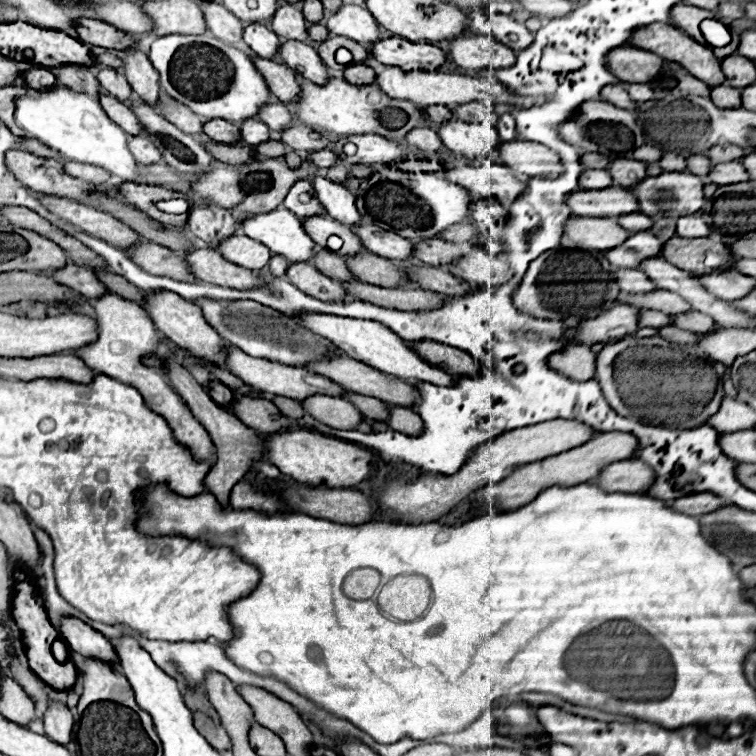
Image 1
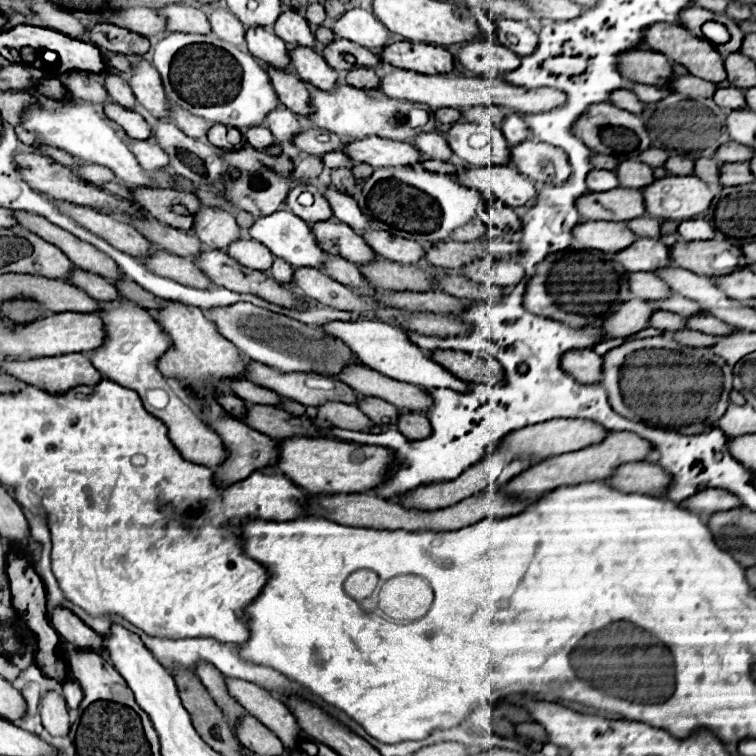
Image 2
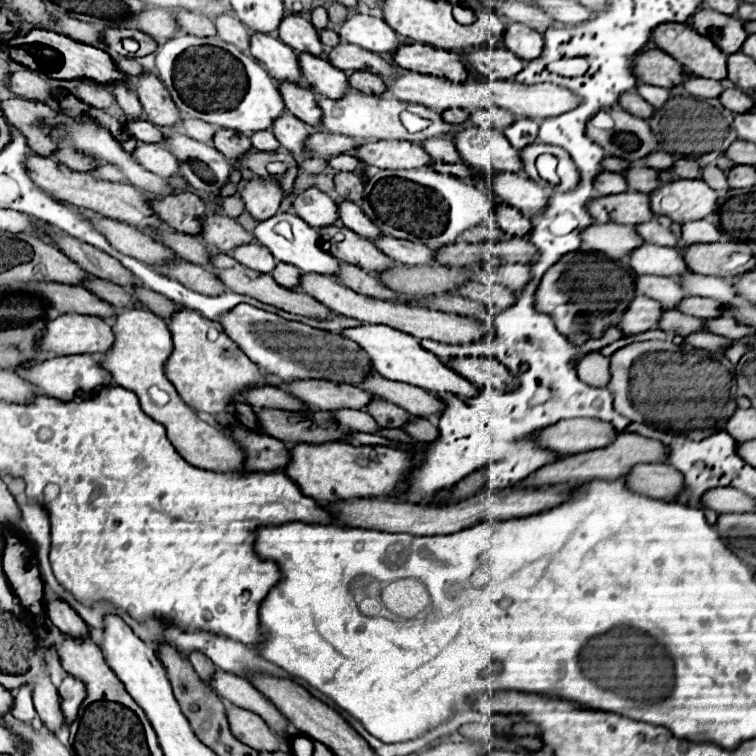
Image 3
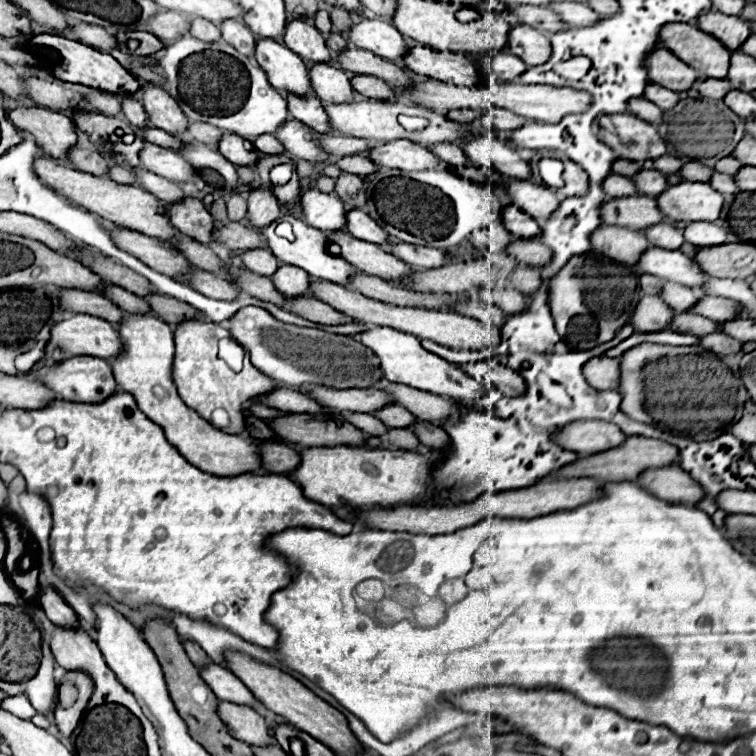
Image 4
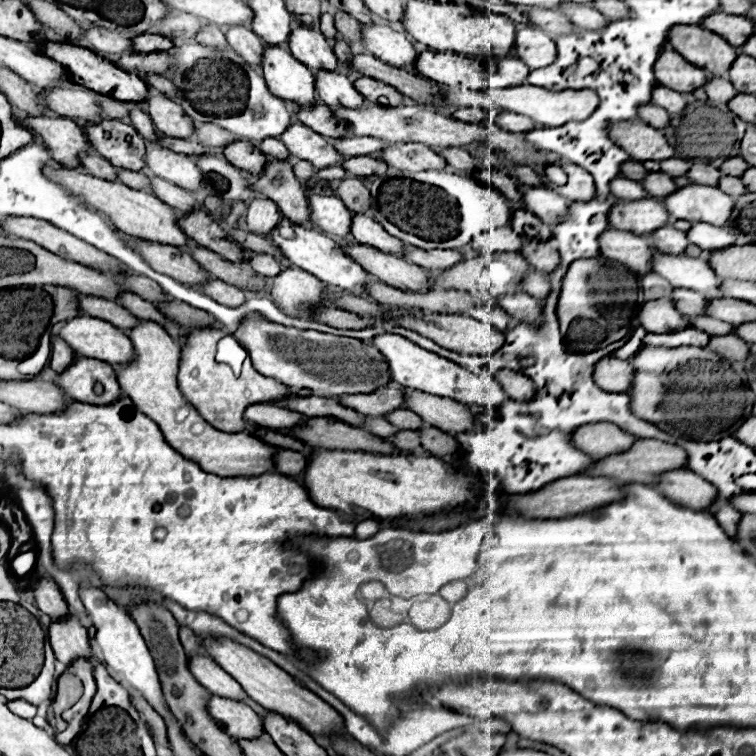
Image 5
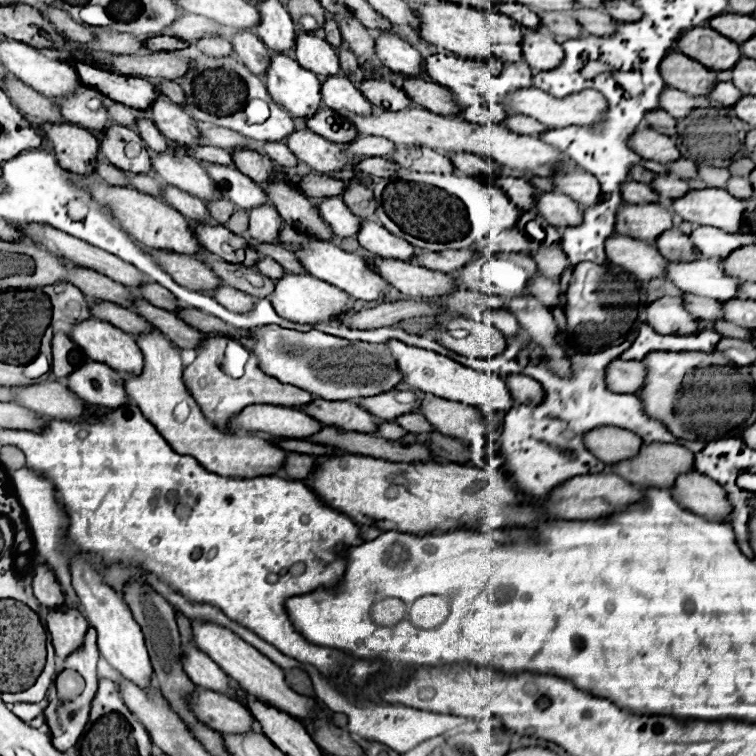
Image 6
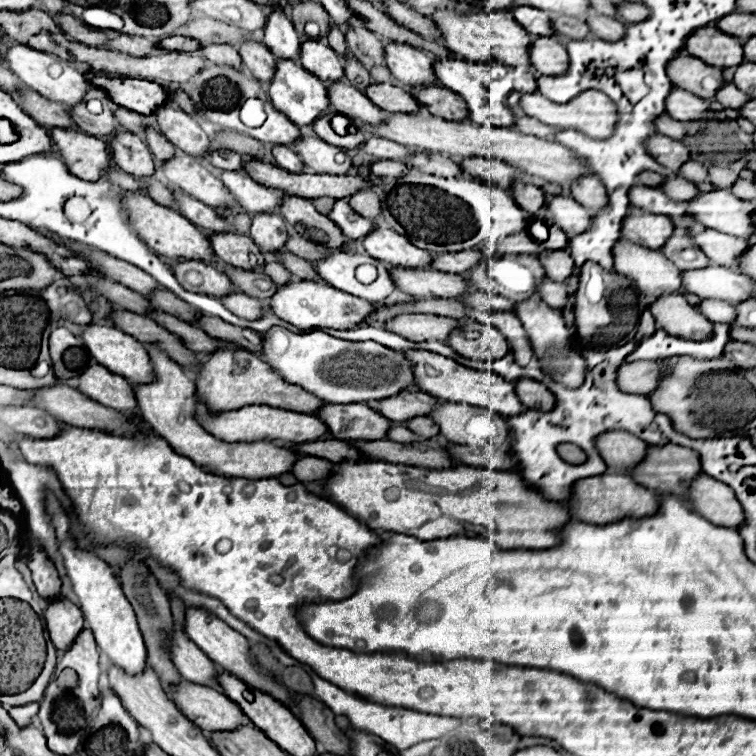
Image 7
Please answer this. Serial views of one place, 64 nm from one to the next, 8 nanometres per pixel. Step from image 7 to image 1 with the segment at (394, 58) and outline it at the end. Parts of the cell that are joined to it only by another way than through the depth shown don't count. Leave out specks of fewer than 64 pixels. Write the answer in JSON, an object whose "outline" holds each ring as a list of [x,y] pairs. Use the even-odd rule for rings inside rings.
{"outline":[[[344,4],[340,10],[328,16],[326,28],[332,34],[346,36],[350,40],[370,44],[380,40],[378,32],[378,22],[374,22],[374,16],[356,4]]]}

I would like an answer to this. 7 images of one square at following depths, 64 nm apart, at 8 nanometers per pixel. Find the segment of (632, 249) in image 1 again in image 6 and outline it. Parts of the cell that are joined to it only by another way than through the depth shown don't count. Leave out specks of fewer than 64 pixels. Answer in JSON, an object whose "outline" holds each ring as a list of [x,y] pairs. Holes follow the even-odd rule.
{"outline":[[[698,258],[694,262],[668,262],[666,278],[682,292],[718,300],[732,300],[740,282],[738,278],[726,276],[720,264],[710,258]]]}

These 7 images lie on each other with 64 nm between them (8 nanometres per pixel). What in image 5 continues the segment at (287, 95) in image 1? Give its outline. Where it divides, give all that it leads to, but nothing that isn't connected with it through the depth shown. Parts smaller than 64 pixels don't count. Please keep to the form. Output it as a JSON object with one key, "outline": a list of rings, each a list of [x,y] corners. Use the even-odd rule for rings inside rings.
{"outline":[[[312,104],[312,106],[300,106],[296,110],[296,118],[310,126],[314,132],[330,138],[340,138],[346,136],[346,128],[336,124],[334,116],[330,114],[330,108],[326,104]]]}

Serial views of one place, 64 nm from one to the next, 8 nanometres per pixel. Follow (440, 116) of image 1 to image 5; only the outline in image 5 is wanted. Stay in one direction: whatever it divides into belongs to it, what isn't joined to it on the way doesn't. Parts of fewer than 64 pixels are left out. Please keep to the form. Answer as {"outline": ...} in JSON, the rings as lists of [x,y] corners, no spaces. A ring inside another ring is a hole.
{"outline":[[[460,108],[452,114],[452,118],[460,120],[460,122],[472,122],[472,124],[478,124],[478,122],[484,122],[488,118],[488,114],[482,110],[482,108]]]}

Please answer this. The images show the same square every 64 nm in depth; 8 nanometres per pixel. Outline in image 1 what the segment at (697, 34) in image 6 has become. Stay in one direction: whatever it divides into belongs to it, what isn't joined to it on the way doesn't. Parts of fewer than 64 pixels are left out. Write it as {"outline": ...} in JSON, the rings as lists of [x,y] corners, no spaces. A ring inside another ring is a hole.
{"outline":[[[654,22],[654,24],[648,24],[648,26],[640,26],[638,30],[634,30],[634,34],[630,36],[630,46],[634,48],[640,48],[640,50],[646,50],[646,52],[652,52],[652,54],[658,54],[670,62],[678,62],[680,66],[684,66],[694,78],[706,82],[708,86],[720,86],[724,82],[724,74],[720,70],[720,60],[714,58],[712,50],[698,44],[696,40],[692,40],[690,36],[686,36],[682,30],[670,26],[670,24],[664,24],[664,22]]]}

